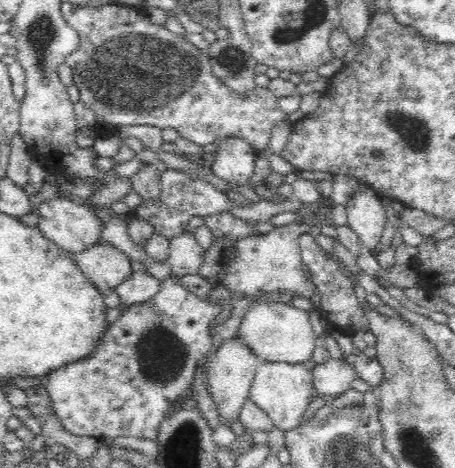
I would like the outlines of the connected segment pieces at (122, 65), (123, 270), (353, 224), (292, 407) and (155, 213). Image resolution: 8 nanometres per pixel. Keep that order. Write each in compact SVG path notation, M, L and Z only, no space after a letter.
M120 1L110 3L107 5L100 5L99 7L90 6L78 6L70 4L68 2L61 2L61 14L66 20L66 23L78 33L80 37L80 44L74 53L70 54L66 58L65 63L72 69L74 73L74 86L78 89L80 94L79 102L90 107L95 114L96 122L99 124L110 124L112 126L156 126L164 130L164 128L174 128L177 130L182 138L194 142L200 146L206 146L212 144L216 140L224 140L224 138L242 138L244 139L254 151L259 153L264 152L270 144L272 138L272 128L276 124L286 124L289 122L288 115L282 111L278 106L278 98L268 89L259 88L250 92L250 95L244 95L242 97L234 94L230 91L230 87L220 82L218 76L214 75L212 66L210 65L210 58L207 56L207 52L202 52L196 46L192 45L183 35L173 34L170 30L167 30L164 26L153 24L145 14L144 8L141 7L128 7L121 4Z
M108 242L73 254L72 259L85 277L101 292L114 291L132 272L132 260Z
M360 182L360 190L345 206L347 226L358 235L365 252L376 250L386 228L386 212L381 199L382 196Z
M263 361L256 370L249 399L266 412L278 430L286 433L299 426L302 415L313 401L314 393L311 371L306 369L304 363Z
M167 169L160 175L161 197L154 200L142 200L142 204L131 214L136 219L144 219L150 223L154 235L162 235L167 239L182 234L188 226L188 221L194 216L202 216L209 220L228 216L228 210L232 208L230 200L222 191L215 189L206 180L192 178L182 172Z

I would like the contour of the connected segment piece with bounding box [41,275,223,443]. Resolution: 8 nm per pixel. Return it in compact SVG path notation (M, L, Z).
M174 275L162 280L158 291L150 301L130 306L115 322L108 323L88 357L58 367L41 377L41 384L47 390L54 412L64 428L73 435L100 440L125 436L156 443L158 428L172 404L192 396L196 367L206 367L206 358L217 346L216 338L212 338L210 332L210 324L223 315L223 306L200 299L186 290Z

